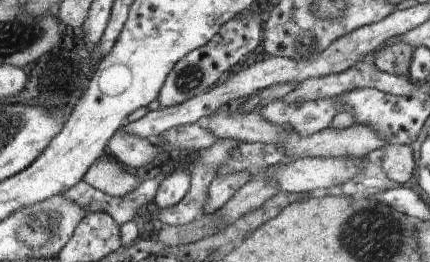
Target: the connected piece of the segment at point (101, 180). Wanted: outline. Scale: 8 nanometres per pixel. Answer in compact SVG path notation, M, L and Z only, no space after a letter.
M111 160L96 161L96 165L92 165L92 173L88 173L84 181L97 190L118 198L124 198L141 182L136 175L133 176L126 171L114 171L114 161Z

